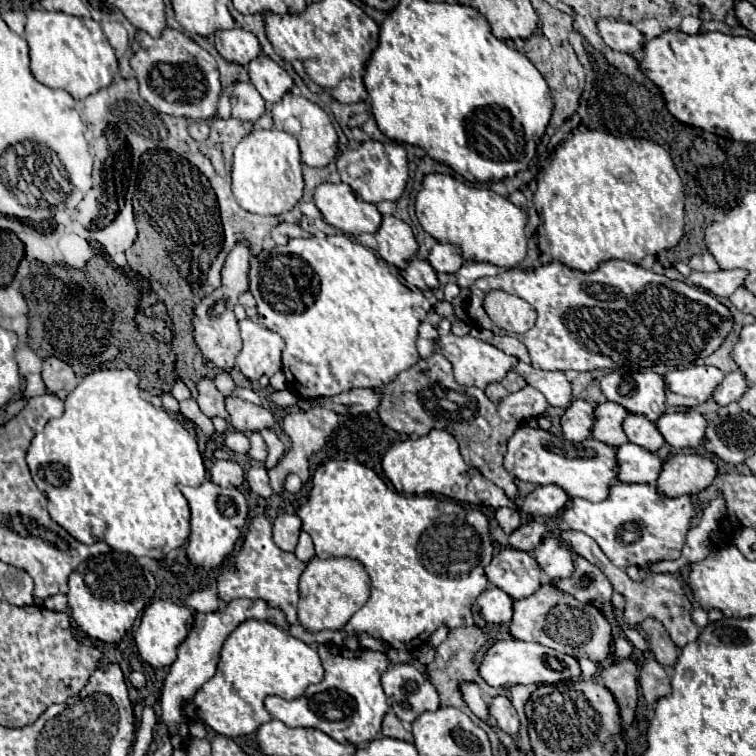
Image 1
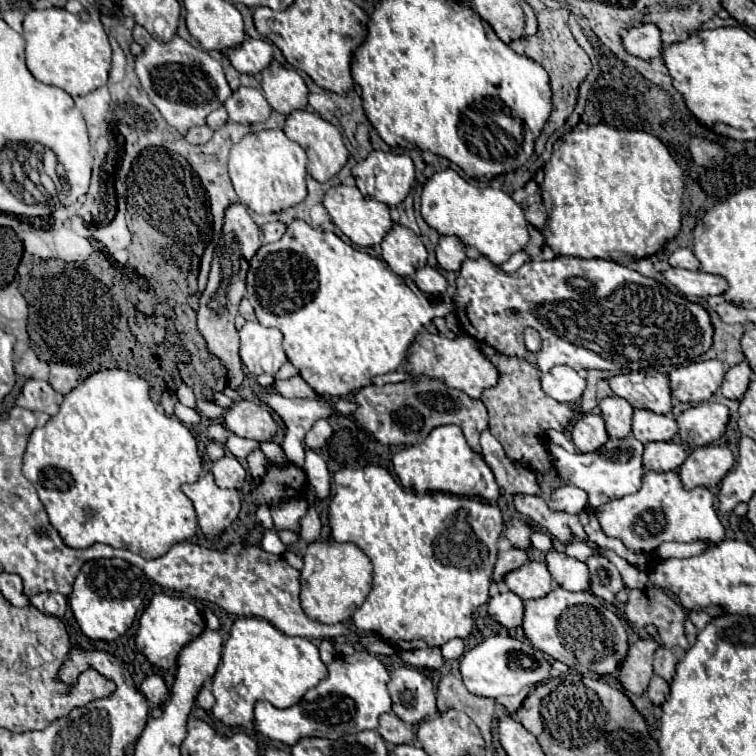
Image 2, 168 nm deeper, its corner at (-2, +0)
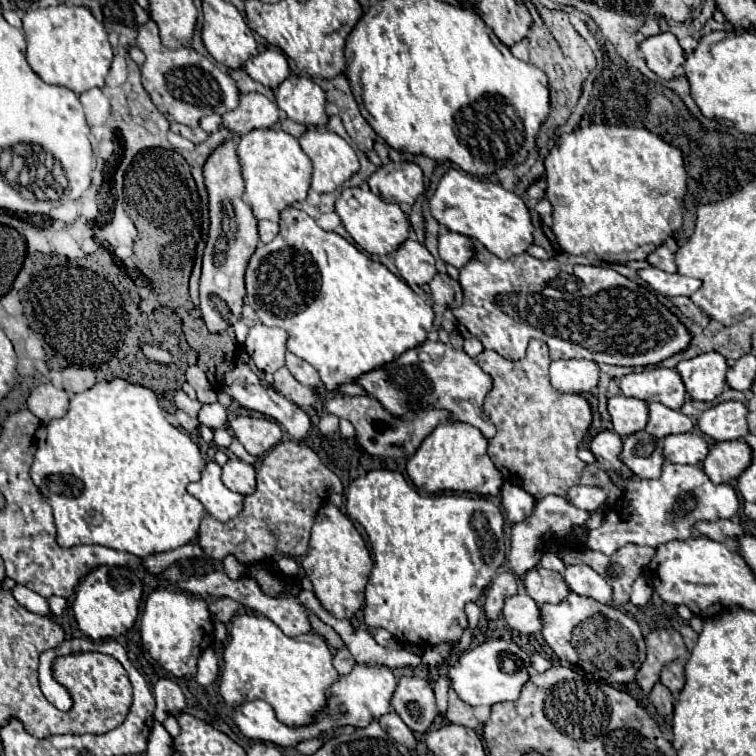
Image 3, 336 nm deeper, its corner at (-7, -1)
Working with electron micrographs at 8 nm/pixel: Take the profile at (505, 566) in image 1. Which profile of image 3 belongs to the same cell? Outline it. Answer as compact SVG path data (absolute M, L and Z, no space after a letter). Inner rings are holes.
M533 568L525 574L523 578L527 594L539 604L559 604L563 602L563 598L567 598L567 594L571 592L565 578L559 572L551 572L551 570L543 570L543 568Z

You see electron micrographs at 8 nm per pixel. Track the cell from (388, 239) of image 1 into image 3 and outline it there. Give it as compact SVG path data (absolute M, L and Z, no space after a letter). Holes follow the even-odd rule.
M407 240L399 246L399 250L393 254L395 258L395 266L401 274L401 278L407 284L417 284L417 286L425 286L433 280L433 276L437 274L435 270L435 260L429 254L429 250L419 244L417 240Z

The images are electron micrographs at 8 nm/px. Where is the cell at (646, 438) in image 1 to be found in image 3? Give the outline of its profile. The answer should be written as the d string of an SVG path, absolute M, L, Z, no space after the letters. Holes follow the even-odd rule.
M659 402L649 404L649 422L647 422L647 432L653 434L655 438L665 438L669 434L679 434L679 432L691 432L693 430L693 420L679 410L671 410Z

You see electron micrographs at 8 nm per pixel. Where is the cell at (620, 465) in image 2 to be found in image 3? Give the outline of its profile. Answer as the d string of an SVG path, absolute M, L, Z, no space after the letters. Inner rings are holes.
M635 432L625 438L621 460L637 478L659 478L665 462L663 440L651 438L651 434L647 432Z

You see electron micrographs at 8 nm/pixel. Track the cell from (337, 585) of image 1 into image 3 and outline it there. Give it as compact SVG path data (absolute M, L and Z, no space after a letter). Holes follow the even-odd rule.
M325 502L313 522L309 550L303 558L303 570L313 582L315 596L335 618L351 618L365 600L365 586L373 568L371 554L365 540L353 526L353 522L331 502Z

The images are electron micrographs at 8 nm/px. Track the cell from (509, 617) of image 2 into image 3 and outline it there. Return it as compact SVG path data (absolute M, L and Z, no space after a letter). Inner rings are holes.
M525 592L507 598L505 608L503 608L503 616L505 616L505 622L521 634L537 634L543 628L539 606Z

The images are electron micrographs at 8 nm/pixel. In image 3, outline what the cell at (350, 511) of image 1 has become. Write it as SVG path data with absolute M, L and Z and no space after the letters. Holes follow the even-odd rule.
M373 470L367 472L365 476L353 480L347 488L347 514L351 520L357 520L361 526L365 526L365 532L369 536L373 554L375 554L375 568L371 572L369 584L365 588L365 600L367 600L367 608L365 608L365 624L373 626L373 628L385 628L389 630L399 642L417 642L423 640L427 644L441 644L445 640L459 640L463 630L467 628L467 616L465 616L465 604L467 602L479 602L485 588L489 586L489 582L493 580L493 576L497 574L497 570L505 564L505 534L503 534L503 514L501 510L489 502L487 498L477 498L477 496L466 495L464 493L449 492L448 494L434 494L423 496L411 486L407 484L407 480L403 478L401 472L393 472L393 470Z

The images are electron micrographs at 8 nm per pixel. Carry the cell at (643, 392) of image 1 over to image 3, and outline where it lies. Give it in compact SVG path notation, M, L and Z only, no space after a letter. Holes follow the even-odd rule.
M645 368L631 372L619 382L621 392L645 402L661 402L673 410L679 410L685 402L685 386L677 370L671 368Z

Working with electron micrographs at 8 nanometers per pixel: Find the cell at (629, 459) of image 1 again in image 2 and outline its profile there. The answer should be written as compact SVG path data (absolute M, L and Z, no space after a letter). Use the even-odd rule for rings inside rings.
M646 443L642 453L642 463L648 471L666 473L676 471L686 459L686 451L682 445L676 443Z

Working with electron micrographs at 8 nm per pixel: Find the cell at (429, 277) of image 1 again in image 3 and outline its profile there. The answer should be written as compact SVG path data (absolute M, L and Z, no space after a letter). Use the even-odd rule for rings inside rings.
M437 274L431 284L431 296L435 304L447 306L447 308L457 308L463 302L463 292L457 280L453 280L449 274Z

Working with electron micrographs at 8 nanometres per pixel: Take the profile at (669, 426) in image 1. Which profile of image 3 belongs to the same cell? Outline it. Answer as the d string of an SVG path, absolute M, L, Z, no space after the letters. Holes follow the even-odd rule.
M739 400L721 402L699 416L699 428L703 434L717 442L739 440L749 434L747 414L747 406Z

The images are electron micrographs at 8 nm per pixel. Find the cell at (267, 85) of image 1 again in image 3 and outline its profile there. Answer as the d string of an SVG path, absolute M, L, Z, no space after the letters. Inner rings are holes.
M289 76L279 90L275 92L277 106L295 122L303 126L327 126L327 112L325 112L325 90L313 82L311 78Z

